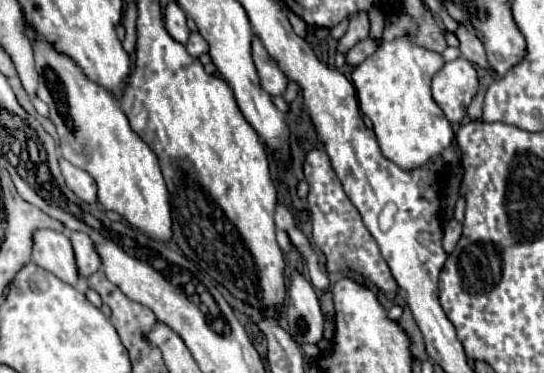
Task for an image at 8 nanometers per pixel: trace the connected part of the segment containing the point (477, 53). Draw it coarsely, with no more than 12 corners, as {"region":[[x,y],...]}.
{"region":[[463,25],[455,31],[461,55],[485,69],[491,77],[487,67],[483,43]]}

